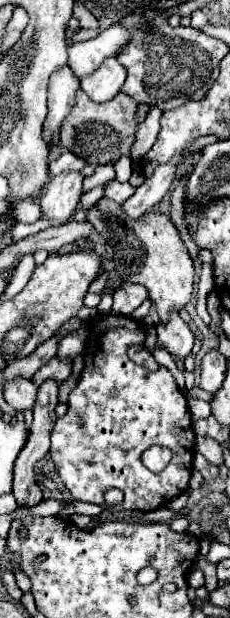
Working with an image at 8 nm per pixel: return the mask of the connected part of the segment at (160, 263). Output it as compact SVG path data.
M102 197L94 209L88 211L86 219L94 225L94 229L108 239L108 245L114 249L114 265L116 273L122 281L140 283L148 289L150 299L154 301L158 315L162 321L168 319L172 309L182 311L192 305L194 299L194 265L188 255L174 223L168 215L160 211L150 211L140 219L130 219L122 205L112 199Z

